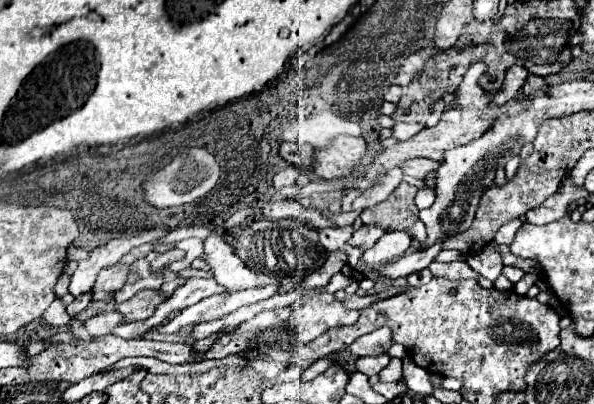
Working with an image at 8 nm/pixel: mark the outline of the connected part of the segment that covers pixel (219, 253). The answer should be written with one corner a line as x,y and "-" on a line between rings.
211,232
203,240
203,254
207,256
207,264
215,272
215,280
229,288
229,292
241,290
241,288
253,288
253,286
265,286
273,284
275,280
257,274
251,268
245,266
245,262
235,254
235,250
225,242
225,238
217,232

